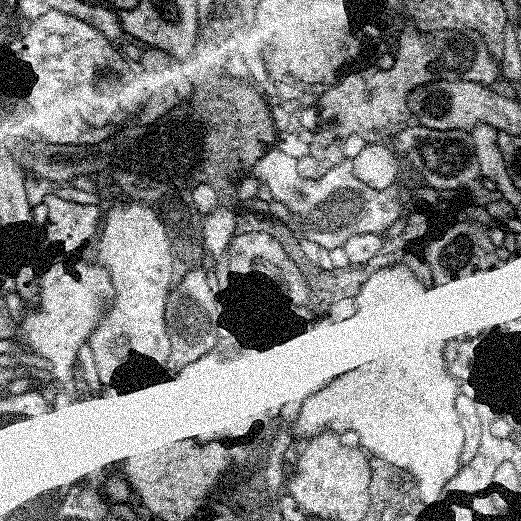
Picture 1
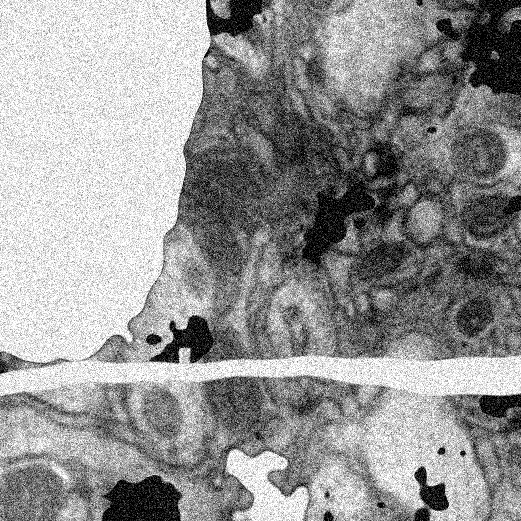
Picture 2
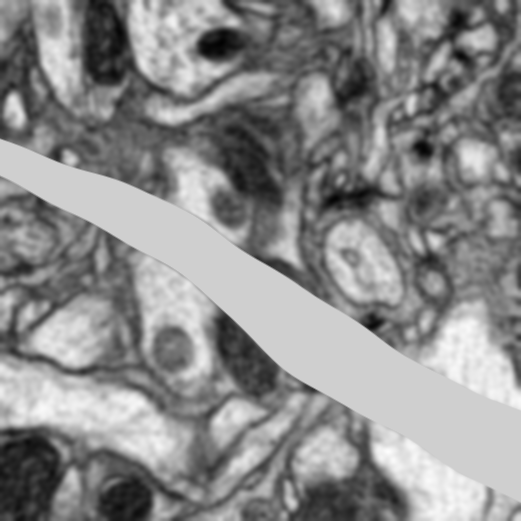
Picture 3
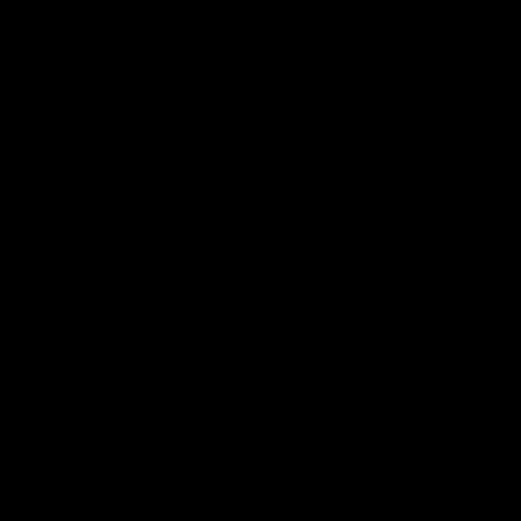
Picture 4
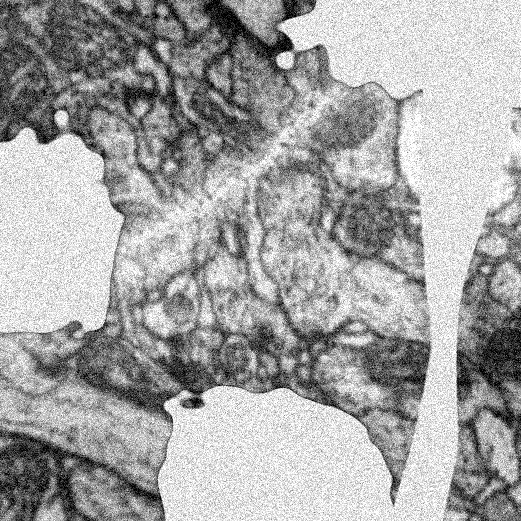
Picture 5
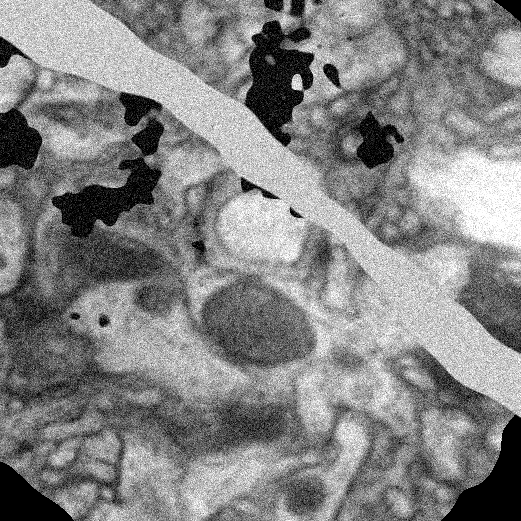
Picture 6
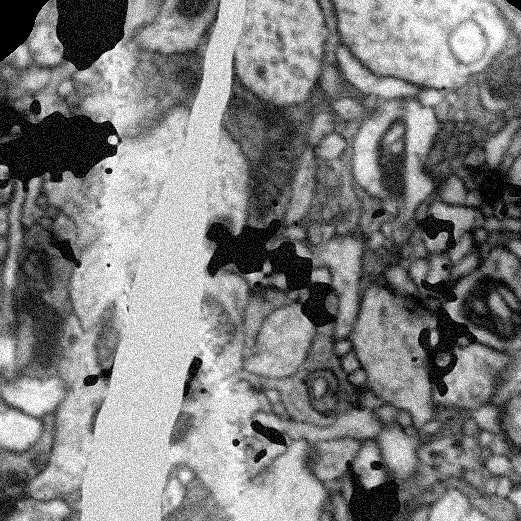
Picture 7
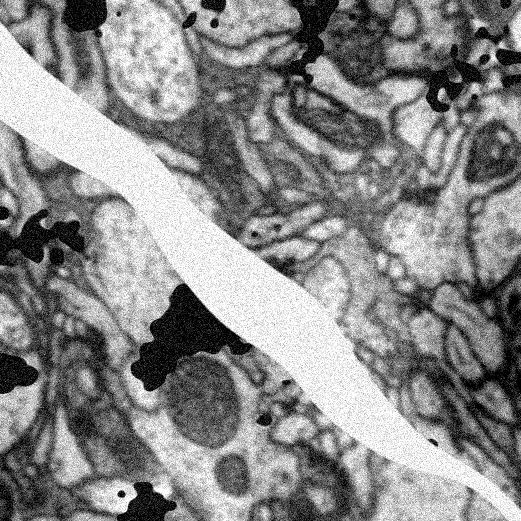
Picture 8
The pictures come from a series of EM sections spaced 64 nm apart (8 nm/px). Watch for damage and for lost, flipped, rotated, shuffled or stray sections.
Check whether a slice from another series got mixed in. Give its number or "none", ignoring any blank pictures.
5

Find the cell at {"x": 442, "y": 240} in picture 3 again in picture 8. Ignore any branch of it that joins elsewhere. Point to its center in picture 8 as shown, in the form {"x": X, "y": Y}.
{"x": 396, "y": 270}

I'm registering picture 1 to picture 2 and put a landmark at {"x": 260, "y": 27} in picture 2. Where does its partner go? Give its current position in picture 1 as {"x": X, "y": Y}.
{"x": 184, "y": 12}

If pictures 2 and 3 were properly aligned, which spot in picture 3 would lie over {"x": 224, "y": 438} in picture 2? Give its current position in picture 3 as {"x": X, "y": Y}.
{"x": 233, "y": 382}

